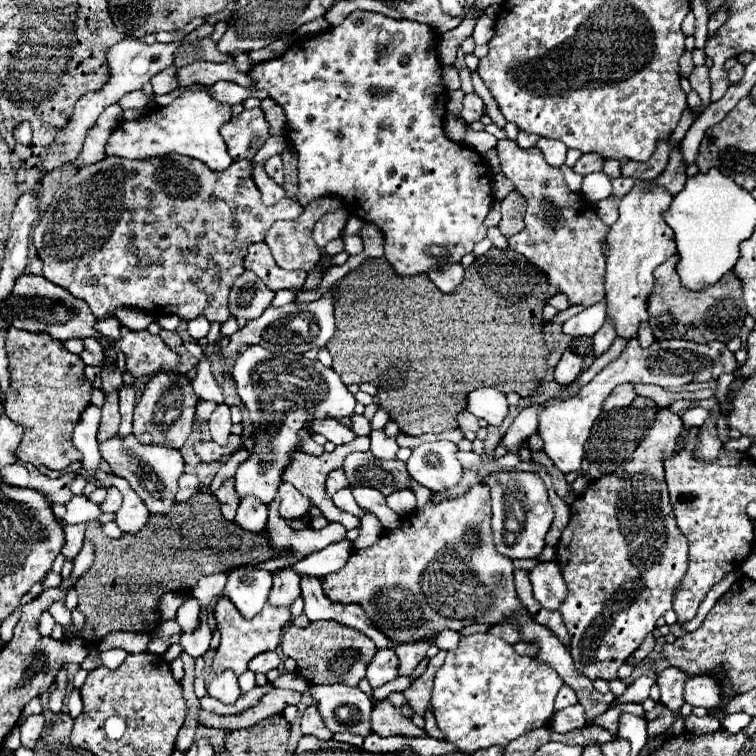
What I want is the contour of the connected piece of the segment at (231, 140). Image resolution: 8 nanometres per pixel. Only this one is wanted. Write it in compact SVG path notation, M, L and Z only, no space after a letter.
M260 108L244 110L220 128L232 160L252 160L262 144L270 138L268 122Z

